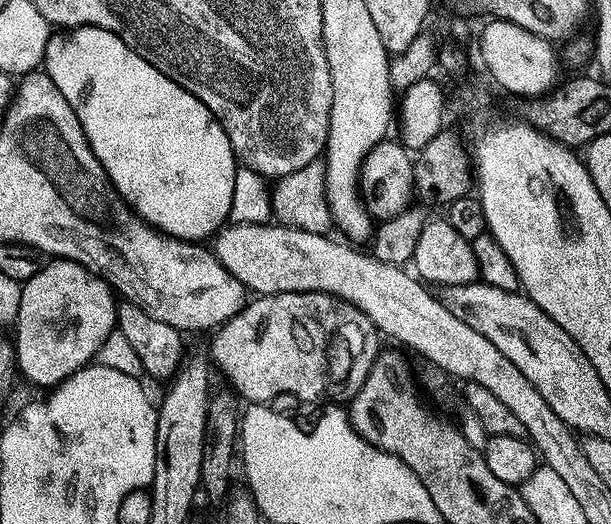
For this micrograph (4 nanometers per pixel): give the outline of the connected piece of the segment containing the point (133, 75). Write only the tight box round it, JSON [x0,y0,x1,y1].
[42,27,238,241]

